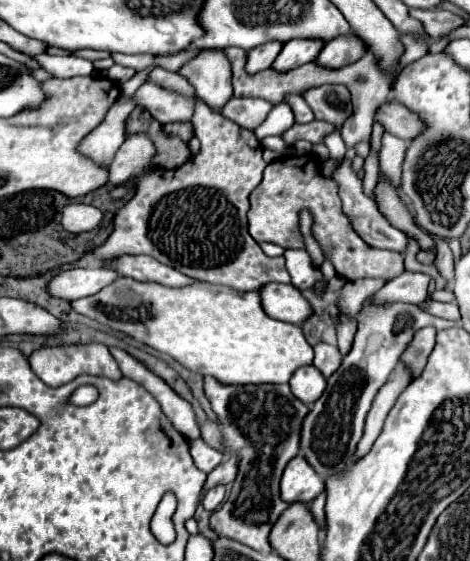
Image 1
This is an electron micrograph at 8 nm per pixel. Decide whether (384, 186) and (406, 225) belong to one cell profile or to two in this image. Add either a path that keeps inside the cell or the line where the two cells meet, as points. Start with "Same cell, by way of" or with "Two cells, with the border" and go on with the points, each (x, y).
Same cell, by way of (388, 206)

